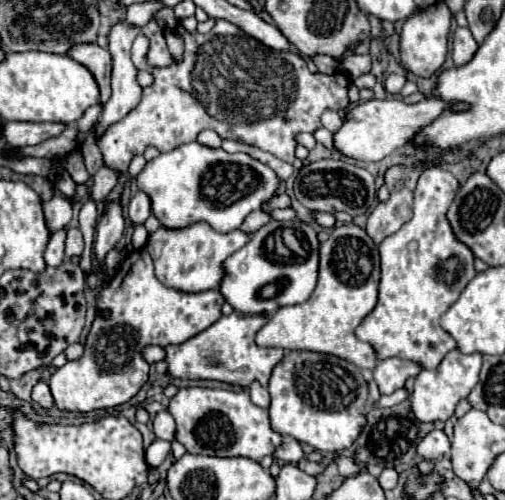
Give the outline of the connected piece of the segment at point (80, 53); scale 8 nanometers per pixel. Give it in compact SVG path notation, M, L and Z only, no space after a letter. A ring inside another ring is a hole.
M89 42L89 44L83 44L83 46L71 46L67 56L77 60L79 64L83 64L93 74L93 78L99 84L99 90L101 90L99 102L101 102L101 106L105 106L109 96L111 96L111 86L109 86L111 54L109 54L109 50Z

